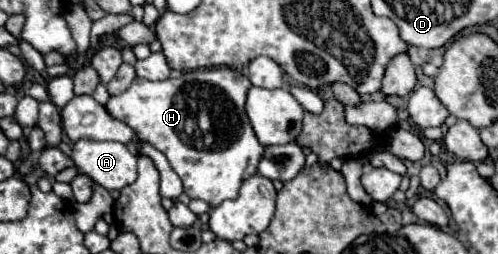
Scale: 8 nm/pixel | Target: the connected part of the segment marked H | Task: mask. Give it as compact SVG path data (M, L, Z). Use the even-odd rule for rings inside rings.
M229 67L185 71L179 79L167 81L143 81L137 77L127 87L127 91L111 97L105 109L109 111L109 115L135 129L135 133L139 133L143 141L151 143L169 159L173 171L183 181L185 193L191 199L201 199L211 207L217 207L227 199L237 199L239 187L245 179L257 173L259 157L263 157L263 145L259 145L245 113L245 99L249 87L249 77Z

